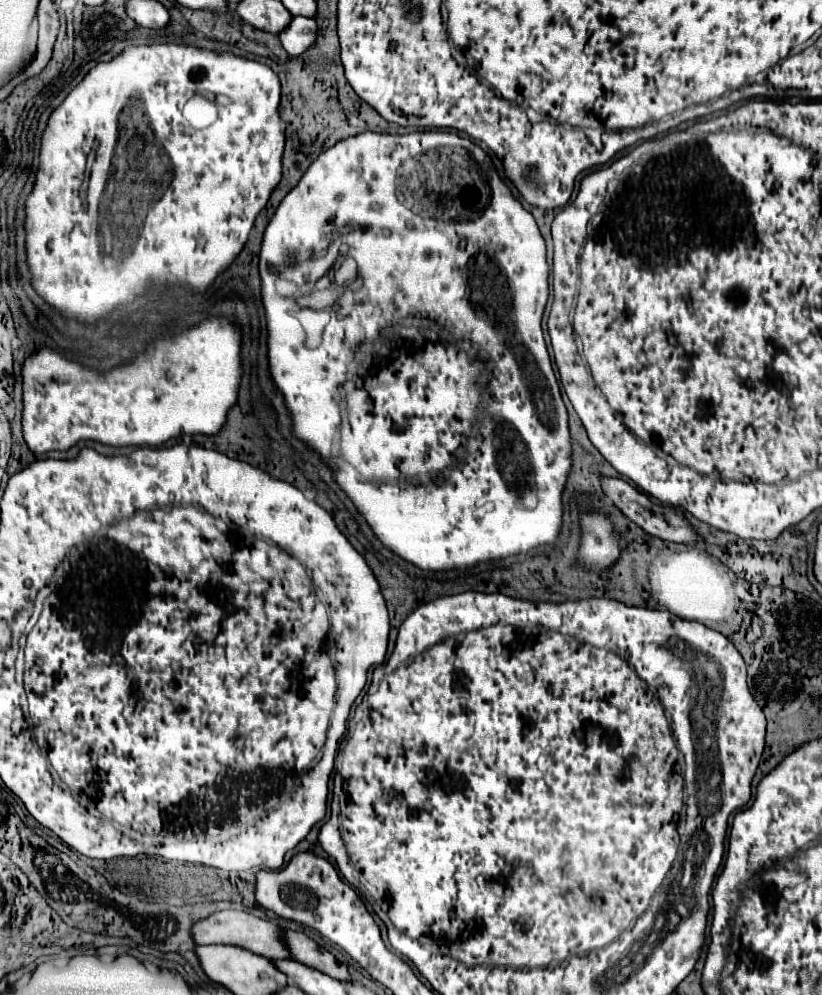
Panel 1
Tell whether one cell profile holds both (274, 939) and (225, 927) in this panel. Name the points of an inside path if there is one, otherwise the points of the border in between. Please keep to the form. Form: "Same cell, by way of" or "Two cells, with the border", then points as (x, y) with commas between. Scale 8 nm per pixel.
Same cell, by way of (249, 934)

